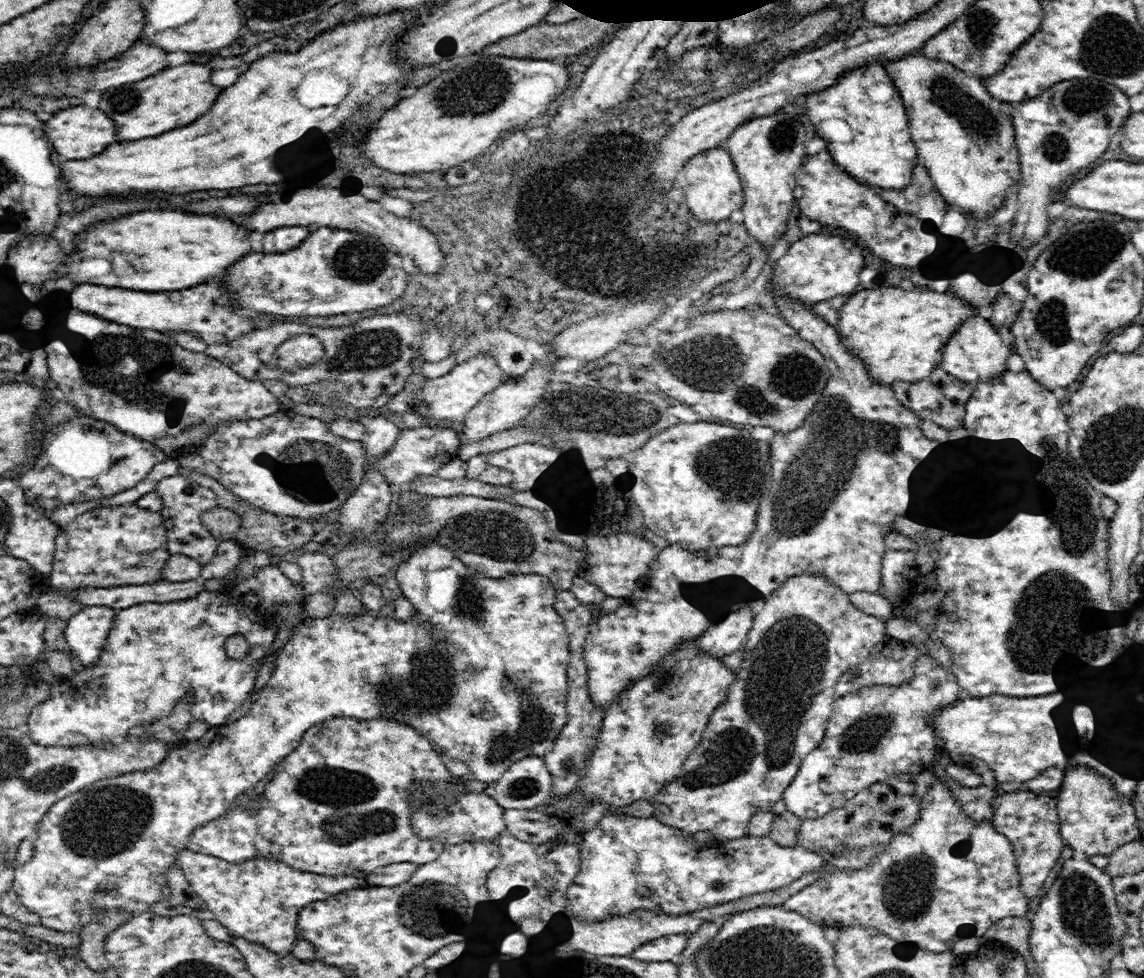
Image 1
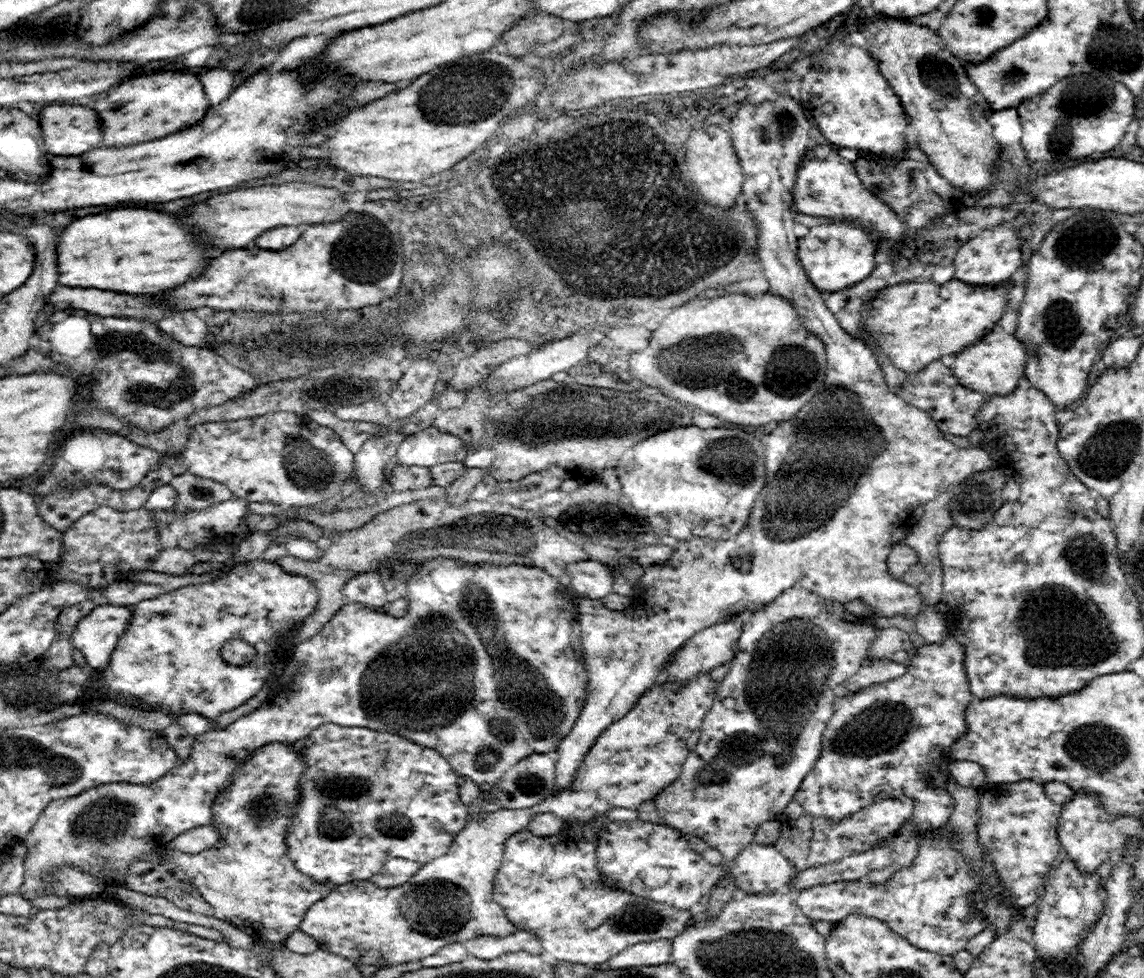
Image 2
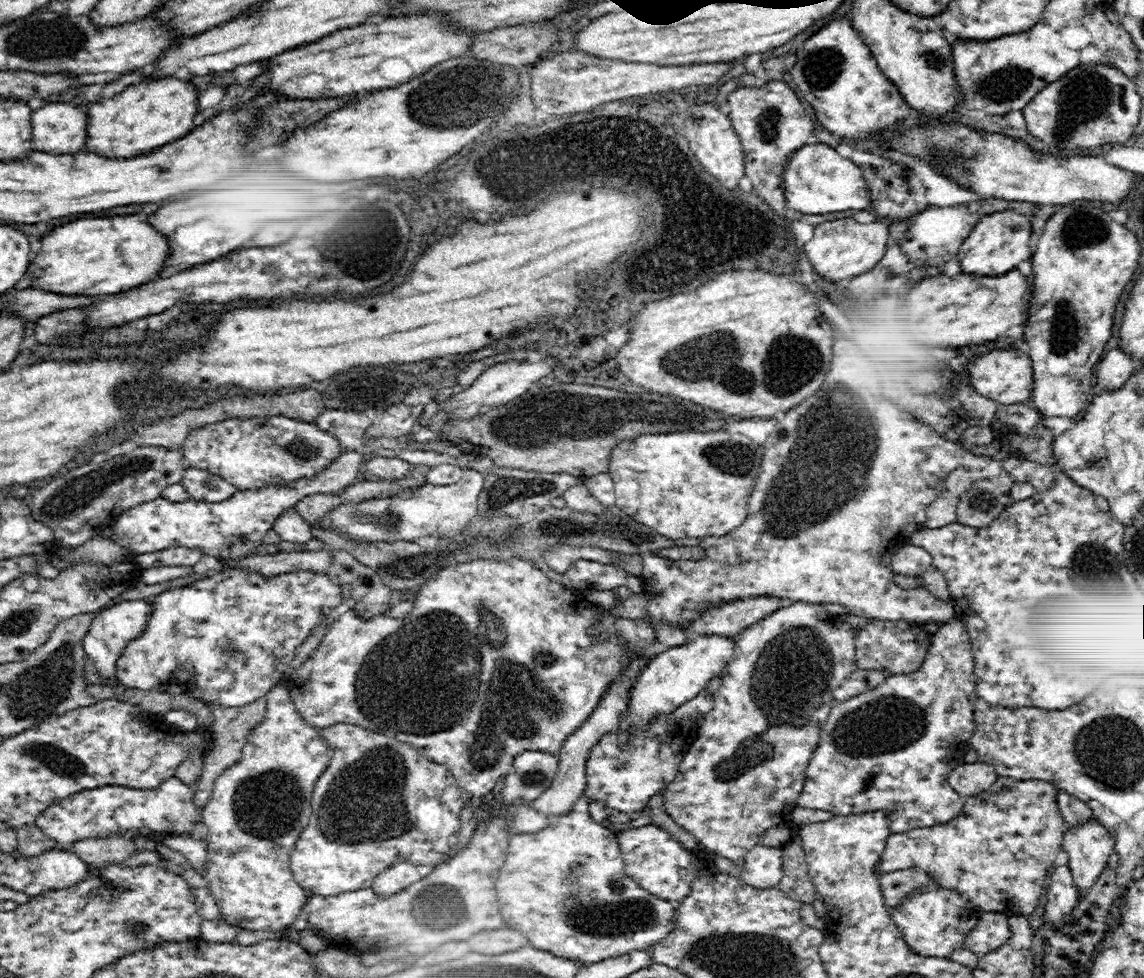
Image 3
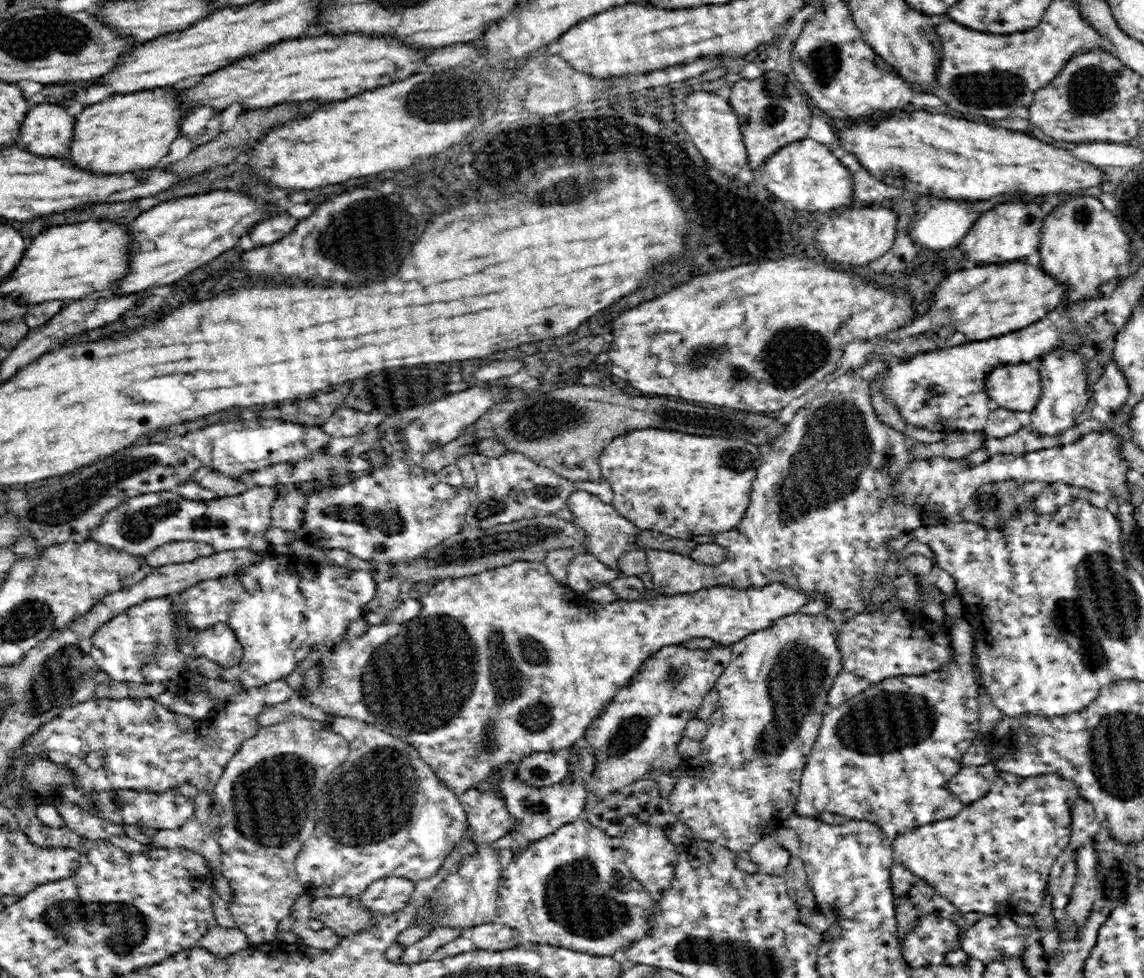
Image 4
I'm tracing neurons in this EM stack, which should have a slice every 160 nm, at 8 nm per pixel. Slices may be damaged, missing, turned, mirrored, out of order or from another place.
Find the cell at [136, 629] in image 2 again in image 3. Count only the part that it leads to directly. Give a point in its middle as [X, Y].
[227, 639]

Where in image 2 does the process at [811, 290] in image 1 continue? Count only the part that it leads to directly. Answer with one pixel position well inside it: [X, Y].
[835, 256]

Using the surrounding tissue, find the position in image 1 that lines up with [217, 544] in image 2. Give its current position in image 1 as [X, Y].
[217, 544]

